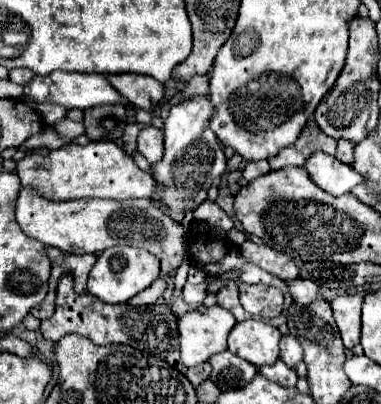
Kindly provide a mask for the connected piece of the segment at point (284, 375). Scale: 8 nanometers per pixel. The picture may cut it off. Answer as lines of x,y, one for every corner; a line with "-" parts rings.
279,360
279,362
275,362
275,364
271,366
269,378
271,378
273,382
281,384
281,386
295,386
295,382
297,382
297,372
295,372
295,368
291,368
291,366
287,366
285,362

